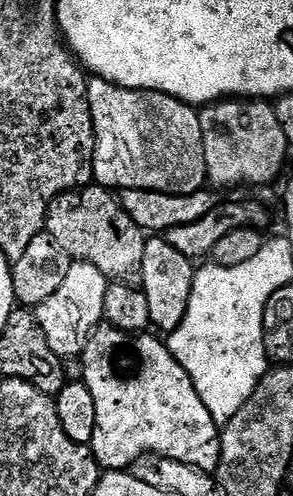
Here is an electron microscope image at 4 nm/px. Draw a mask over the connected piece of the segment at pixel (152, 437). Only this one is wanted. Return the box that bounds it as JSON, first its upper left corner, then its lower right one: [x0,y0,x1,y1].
[81,323,220,473]

